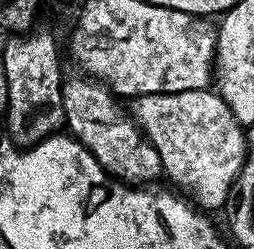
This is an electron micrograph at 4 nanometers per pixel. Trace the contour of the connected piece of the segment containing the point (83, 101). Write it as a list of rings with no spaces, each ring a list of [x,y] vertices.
[[[86,76],[78,77],[68,77],[63,84],[66,129],[70,137],[78,140],[97,160],[97,164],[101,164],[107,174],[120,182],[154,183],[151,181],[163,174],[161,156],[157,156],[157,148],[153,148],[151,141],[143,135],[134,117],[125,109],[124,103],[103,83]]]

